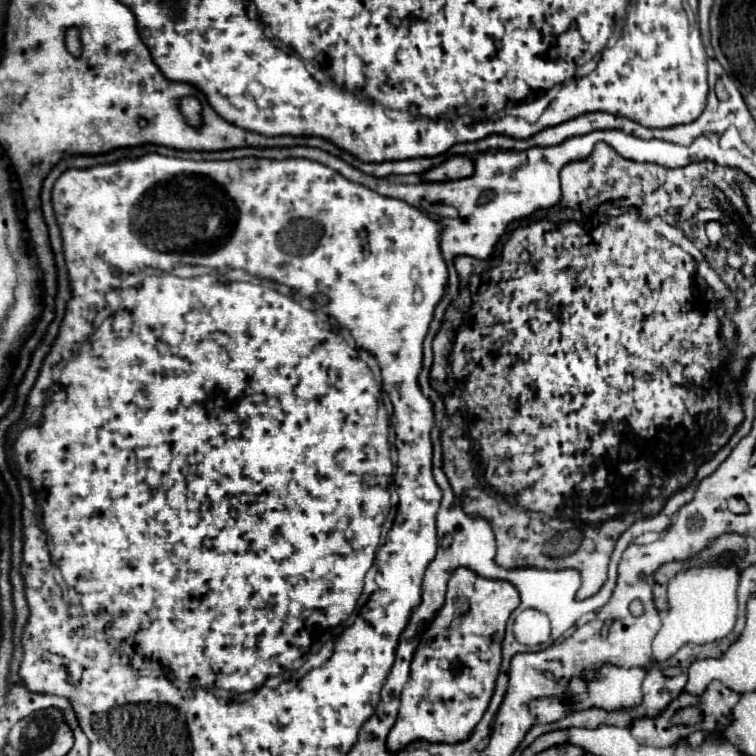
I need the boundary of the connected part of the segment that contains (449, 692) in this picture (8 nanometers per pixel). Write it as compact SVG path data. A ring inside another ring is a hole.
M456 568L448 580L448 592L446 592L446 604L436 614L430 628L422 634L420 646L414 654L412 666L410 666L410 680L402 690L402 702L400 712L394 728L388 734L388 748L400 750L406 744L414 740L428 740L428 742L462 742L468 738L468 734L474 730L474 726L480 722L484 710L488 708L488 702L494 692L494 684L500 670L500 646L504 640L504 628L506 622L520 604L520 594L514 588L514 584L506 580L488 580L480 578L470 568ZM462 604L468 604L468 610L460 616L460 626L452 626L452 618L456 610Z

